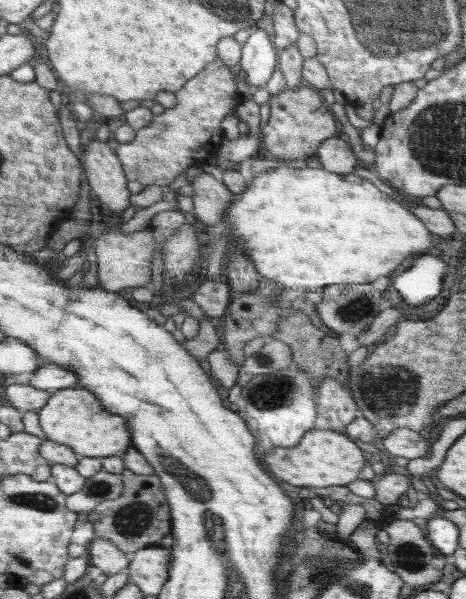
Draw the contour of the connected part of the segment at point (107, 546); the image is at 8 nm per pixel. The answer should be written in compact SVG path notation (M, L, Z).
M102 536L96 538L88 546L90 564L97 566L106 575L113 575L127 568L132 554L122 552L111 540Z

